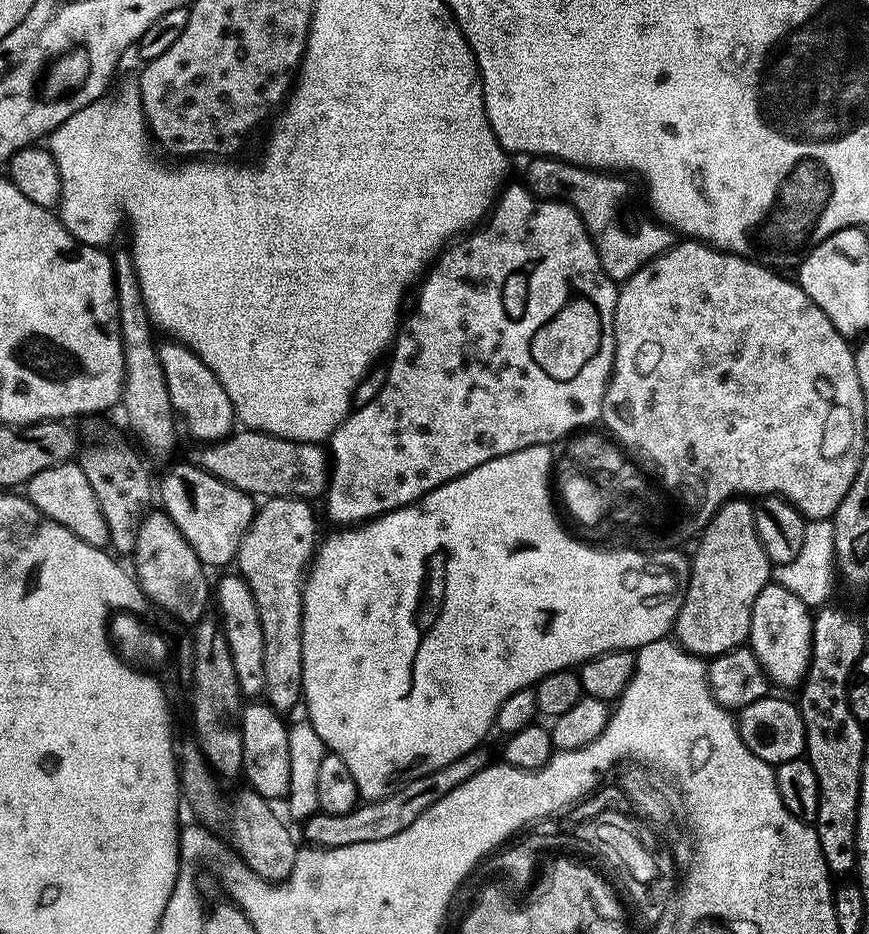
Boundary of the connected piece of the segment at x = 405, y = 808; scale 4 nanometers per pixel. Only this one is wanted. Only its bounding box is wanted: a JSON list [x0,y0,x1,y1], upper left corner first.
[303,749,488,848]

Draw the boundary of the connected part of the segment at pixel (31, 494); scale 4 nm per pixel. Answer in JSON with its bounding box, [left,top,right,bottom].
[26,462,110,549]

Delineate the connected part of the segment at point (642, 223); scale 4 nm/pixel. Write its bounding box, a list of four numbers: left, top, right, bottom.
[526,155,674,282]

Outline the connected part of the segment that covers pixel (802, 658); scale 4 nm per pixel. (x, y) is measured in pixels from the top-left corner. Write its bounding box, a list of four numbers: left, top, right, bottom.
[747,582,813,689]

